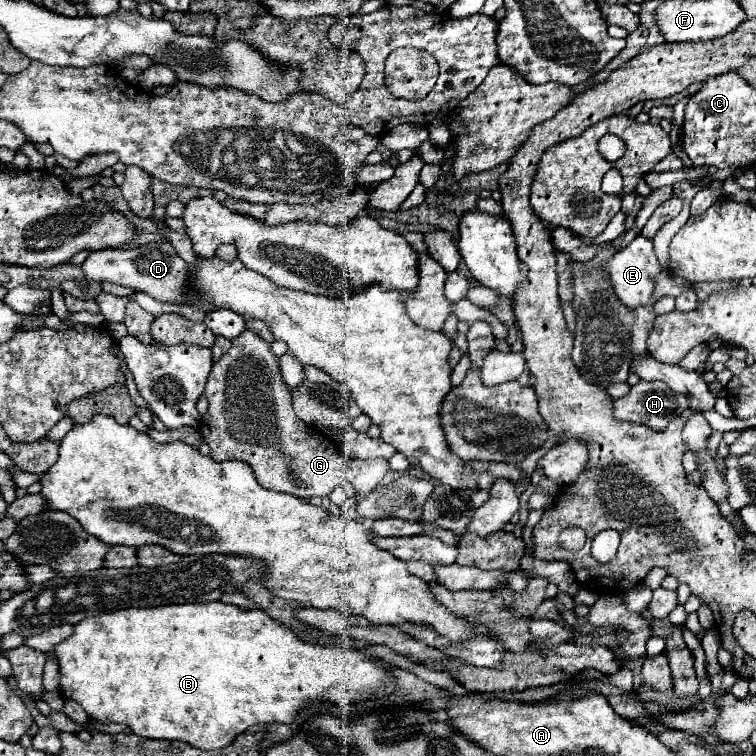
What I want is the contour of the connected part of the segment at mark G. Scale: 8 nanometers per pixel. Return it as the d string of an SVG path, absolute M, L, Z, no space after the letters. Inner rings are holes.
M250 330L234 338L232 348L214 362L204 396L210 406L198 430L212 450L210 456L218 462L242 460L250 464L258 484L268 490L286 492L296 498L328 496L334 486L346 480L358 492L368 492L390 470L386 458L362 460L344 456L334 438L302 422L292 410L290 388L280 376L278 358L272 354L270 344ZM284 458L294 458L294 468Z

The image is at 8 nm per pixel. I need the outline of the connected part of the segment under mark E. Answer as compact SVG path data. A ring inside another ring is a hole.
M638 234L630 246L626 246L624 250L616 252L608 262L606 262L606 276L616 292L616 296L628 306L628 308L636 308L636 306L644 306L644 302L648 302L648 298L652 296L654 290L654 280L660 272L660 264L658 258L654 254L652 248L652 238L646 238L642 234Z

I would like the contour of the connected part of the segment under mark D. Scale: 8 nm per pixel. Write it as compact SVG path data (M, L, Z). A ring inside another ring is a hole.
M150 242L136 248L106 248L94 250L82 264L82 274L90 282L114 282L146 292L160 302L174 302L184 294L184 278L188 278L188 264L176 254L170 242Z

